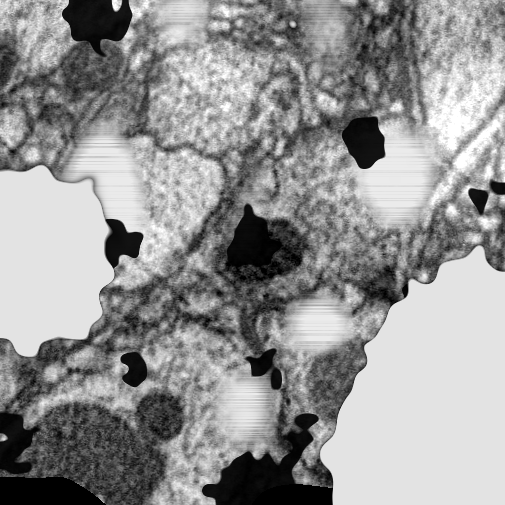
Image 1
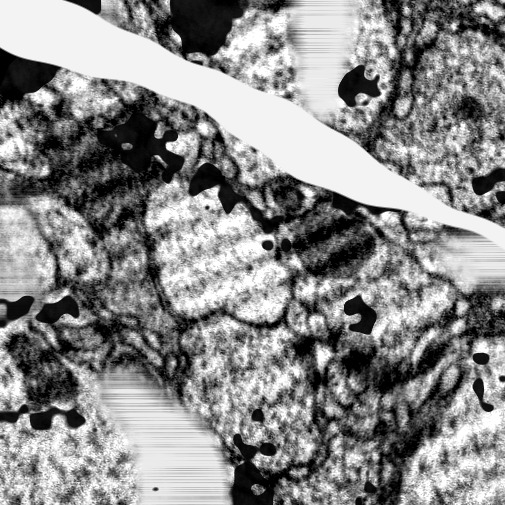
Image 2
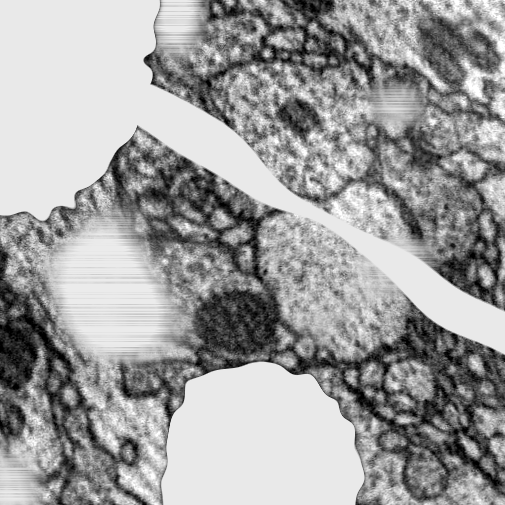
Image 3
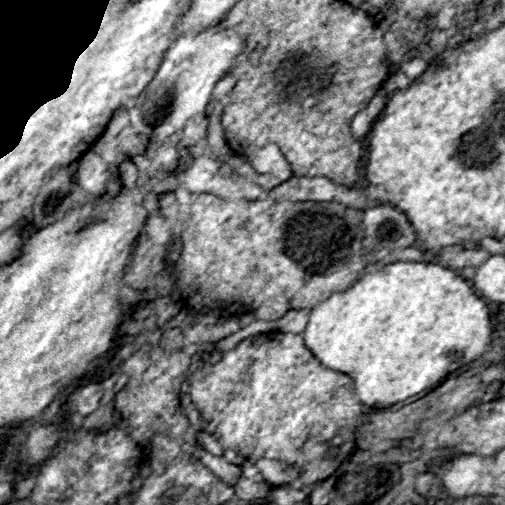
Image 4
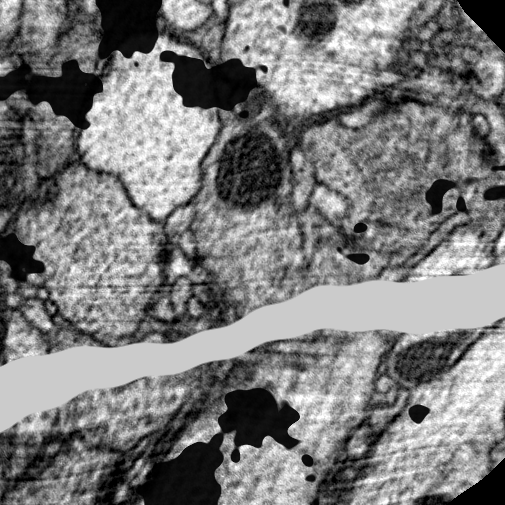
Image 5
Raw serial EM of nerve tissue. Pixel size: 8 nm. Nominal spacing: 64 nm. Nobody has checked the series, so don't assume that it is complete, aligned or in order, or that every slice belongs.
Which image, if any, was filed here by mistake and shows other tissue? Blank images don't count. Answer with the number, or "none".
none

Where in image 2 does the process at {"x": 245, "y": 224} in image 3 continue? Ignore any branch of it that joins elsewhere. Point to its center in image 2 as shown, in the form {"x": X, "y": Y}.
{"x": 319, "y": 329}

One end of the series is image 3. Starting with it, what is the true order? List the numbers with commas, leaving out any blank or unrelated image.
3, 5, 2, 4, 1

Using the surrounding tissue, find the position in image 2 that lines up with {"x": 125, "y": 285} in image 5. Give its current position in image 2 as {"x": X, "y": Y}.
{"x": 285, "y": 406}

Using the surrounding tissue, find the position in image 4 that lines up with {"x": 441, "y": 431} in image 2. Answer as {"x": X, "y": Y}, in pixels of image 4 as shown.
{"x": 113, "y": 296}

